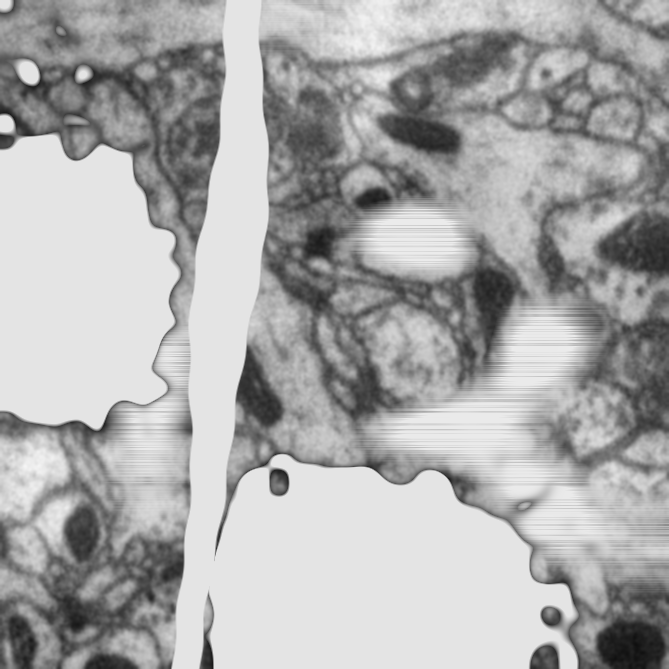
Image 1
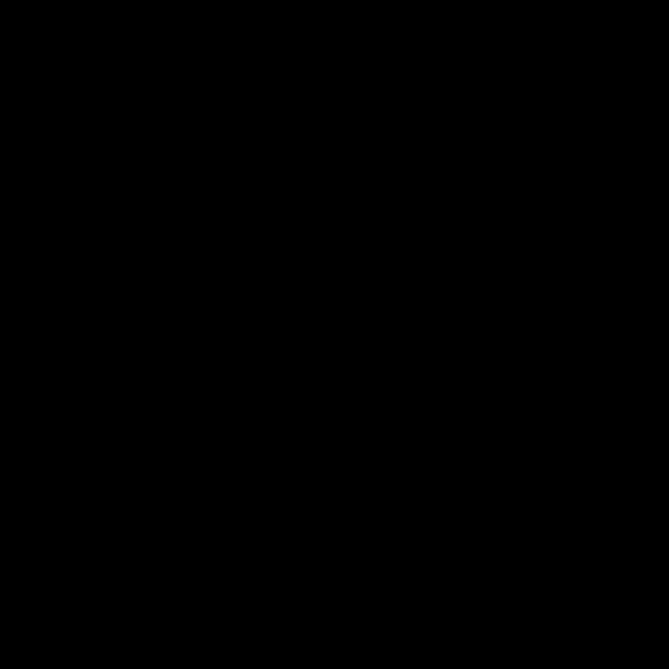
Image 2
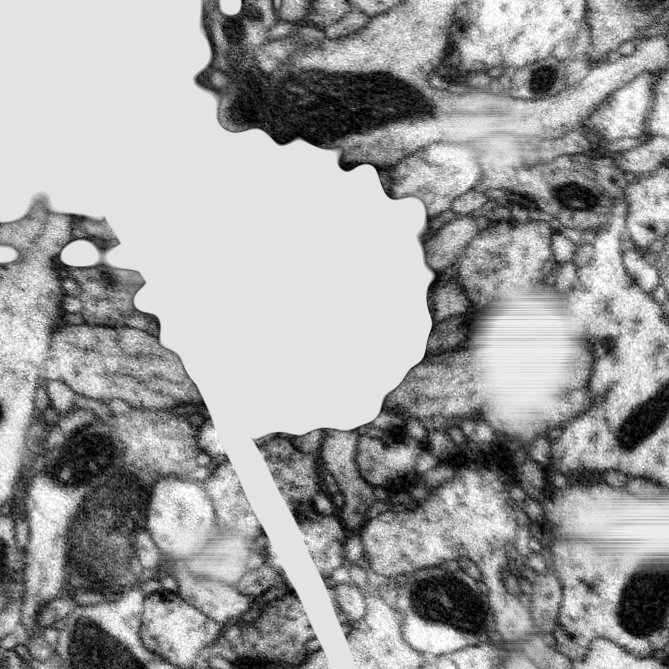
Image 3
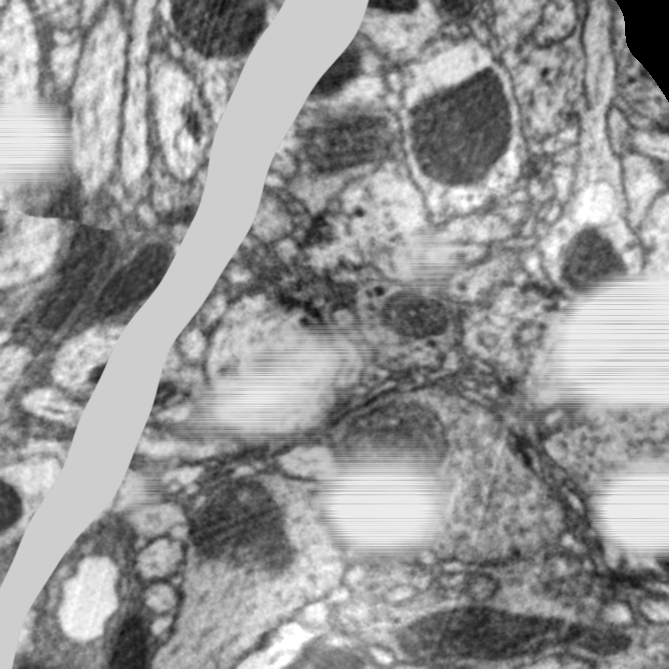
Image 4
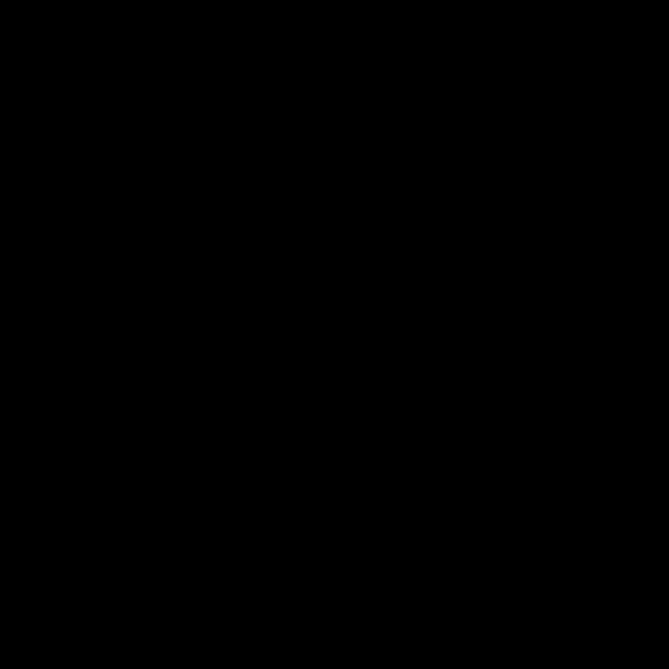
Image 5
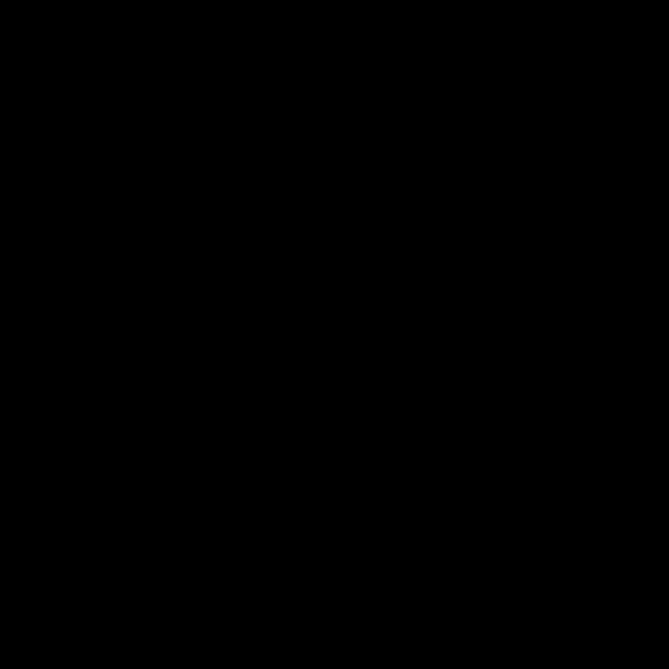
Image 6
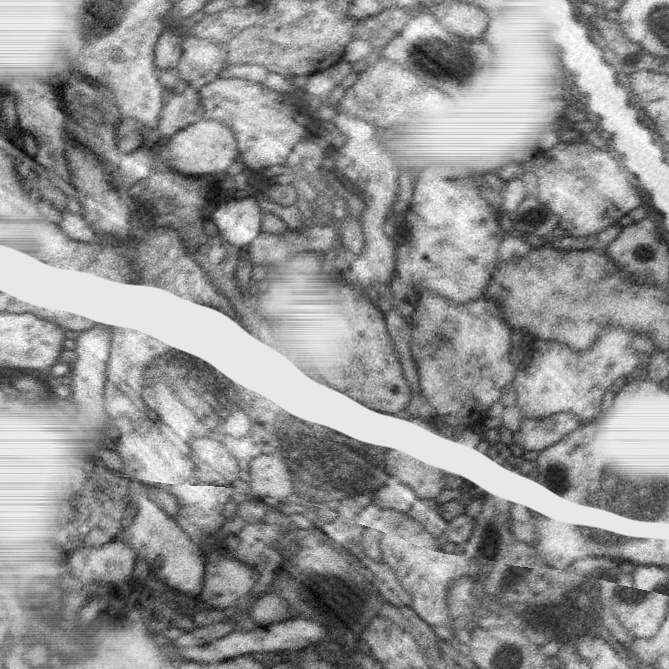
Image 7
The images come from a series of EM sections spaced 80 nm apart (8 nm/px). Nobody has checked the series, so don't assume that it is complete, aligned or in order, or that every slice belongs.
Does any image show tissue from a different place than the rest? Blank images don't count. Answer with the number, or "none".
4

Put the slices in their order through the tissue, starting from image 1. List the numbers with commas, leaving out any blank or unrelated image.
1, 3, 7

